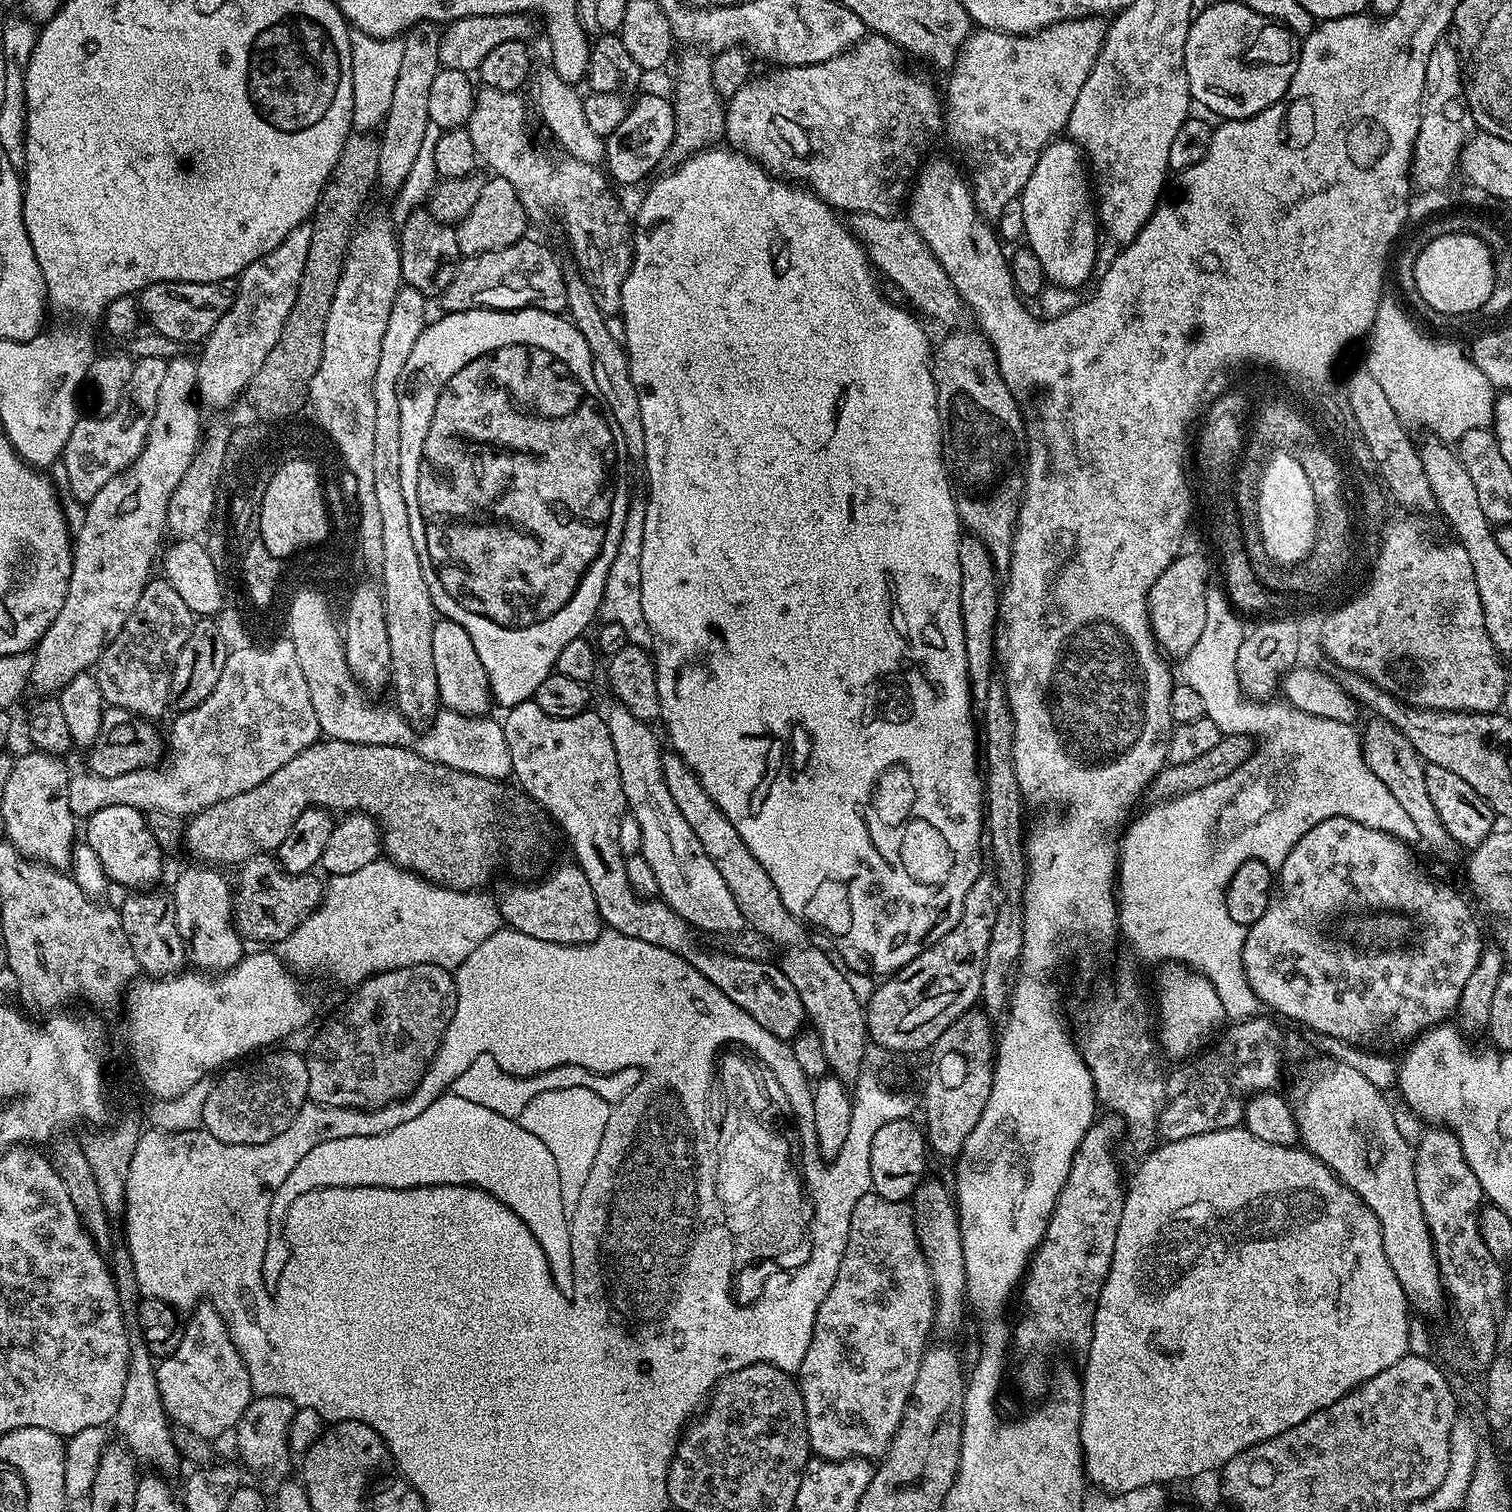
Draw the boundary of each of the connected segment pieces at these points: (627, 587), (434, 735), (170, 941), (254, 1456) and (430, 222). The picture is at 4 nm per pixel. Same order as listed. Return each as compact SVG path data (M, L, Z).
M634 494L629 497L626 522L623 524L623 538L619 542L619 553L611 563L610 574L607 575L601 613L608 615L608 618L618 619L627 632L629 643L649 649L652 645L652 633L641 612L641 560L646 504L647 501L641 495L638 497Z
M441 711L435 717L436 725L433 726L432 733L424 740L423 751L429 760L436 760L454 770L503 782L512 776L510 746L506 746L503 723L499 719L488 719L484 716L464 716L461 712Z
M156 890L128 894L124 905L119 905L122 930L126 930L126 938L130 938L130 950L134 950L134 958L141 973L152 978L171 978L185 971L186 946L182 942L182 934L178 934L178 922L171 895L164 893L163 896L160 892L152 891Z
M257 1395L248 1403L248 1409L244 1411L235 1426L234 1435L236 1435L236 1448L240 1451L240 1460L248 1467L249 1474L253 1476L251 1479L265 1489L275 1490L289 1479L288 1431L296 1410L297 1407L291 1400L281 1396Z
M417 210L398 228L400 245L400 279L409 288L416 288L426 298L439 297L450 286L462 259L456 241L455 227L439 224L427 210Z

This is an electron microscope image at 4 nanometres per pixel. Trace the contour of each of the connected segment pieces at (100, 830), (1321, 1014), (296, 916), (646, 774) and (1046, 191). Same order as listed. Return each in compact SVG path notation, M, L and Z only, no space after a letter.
M106 806L87 817L86 824L86 842L98 854L98 862L102 862L113 885L125 884L128 890L144 890L155 885L152 883L164 872L166 856L148 828L145 813L134 806Z
M1338 816L1326 818L1314 826L1286 854L1274 876L1272 897L1268 899L1266 914L1258 918L1248 928L1248 937L1242 950L1244 974L1248 979L1256 997L1264 1003L1265 1009L1273 1008L1281 1012L1288 1020L1297 1020L1305 1024L1313 1033L1330 1035L1332 1038L1344 1040L1358 1048L1369 1050L1388 1050L1407 1045L1416 1039L1421 1032L1445 1023L1457 1011L1462 990L1469 981L1470 974L1478 966L1482 944L1480 944L1480 928L1468 909L1468 904L1452 888L1439 888L1432 881L1432 876L1420 865L1418 857L1412 853L1413 845L1407 840L1400 840L1389 832L1374 830L1362 822L1354 822L1350 818Z
M272 854L252 856L239 865L240 881L234 884L234 923L241 937L252 940L265 940L265 945L276 946L300 925L304 917L321 903L326 888L316 874L292 874L283 871Z
M614 708L610 714L607 713L606 719L611 741L614 742L615 754L618 757L624 798L630 809L631 819L636 820L640 827L640 851L646 858L646 862L650 862L650 870L654 870L654 878L658 878L658 890L664 903L669 904L693 929L701 928L704 932L722 932L721 934L742 931L746 923L735 904L730 887L718 872L716 865L710 862L709 855L702 850L697 835L683 818L666 788L661 766L664 750L663 747L660 748L660 742L651 729L653 727L647 721L635 718L629 711L621 708Z
M1057 139L1042 150L1018 197L1022 206L1023 239L1034 250L1038 262L1042 262L1045 277L1060 288L1082 287L1091 278L1096 264L1098 216L1084 168L1086 172L1081 149L1071 139Z

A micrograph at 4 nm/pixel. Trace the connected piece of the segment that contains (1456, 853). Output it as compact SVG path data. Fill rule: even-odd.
M1374 718L1370 722L1362 736L1363 743L1368 745L1370 753L1366 756L1366 762L1370 770L1387 786L1394 798L1402 803L1402 808L1413 819L1414 826L1418 829L1419 841L1428 847L1429 852L1446 864L1456 863L1460 858L1462 848L1453 838L1453 835L1446 830L1446 826L1442 825L1438 810L1435 809L1434 802L1430 801L1423 760L1420 759L1409 740L1400 731L1393 729L1391 731L1392 740L1382 742L1383 721ZM1370 750L1376 756L1372 756Z

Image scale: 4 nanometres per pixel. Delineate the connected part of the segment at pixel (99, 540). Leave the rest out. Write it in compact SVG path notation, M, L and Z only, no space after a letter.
M188 356L167 361L162 386L159 386L154 397L156 409L150 413L151 424L148 436L144 439L144 447L137 454L136 460L123 472L110 478L110 482L106 482L102 490L98 490L98 494L95 494L83 509L84 521L80 524L80 533L75 533L74 536L68 593L62 602L62 610L58 610L58 618L54 618L39 644L35 645L36 657L33 655L30 660L30 684L31 687L33 684L40 694L59 693L76 675L87 673L95 665L106 645L120 633L122 626L126 626L130 610L134 610L138 598L142 598L142 590L153 575L152 563L155 560L157 563L158 560L160 535L168 524L168 511L164 508L164 500L171 502L168 492L174 494L175 488L172 484L178 486L182 482L183 475L186 474L184 464L190 466L202 441L201 409L196 401L196 364L190 361Z

